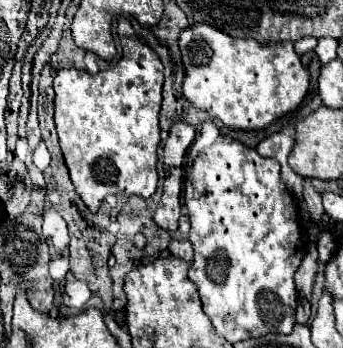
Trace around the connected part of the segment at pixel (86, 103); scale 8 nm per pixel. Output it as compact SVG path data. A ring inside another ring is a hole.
M119 19L117 35L121 41L121 61L95 75L81 69L61 69L55 75L55 125L59 145L69 167L71 181L77 195L95 213L107 195L139 195L149 199L157 187L157 149L159 149L159 109L161 109L161 87L163 87L163 63L159 55L139 41L131 23Z

